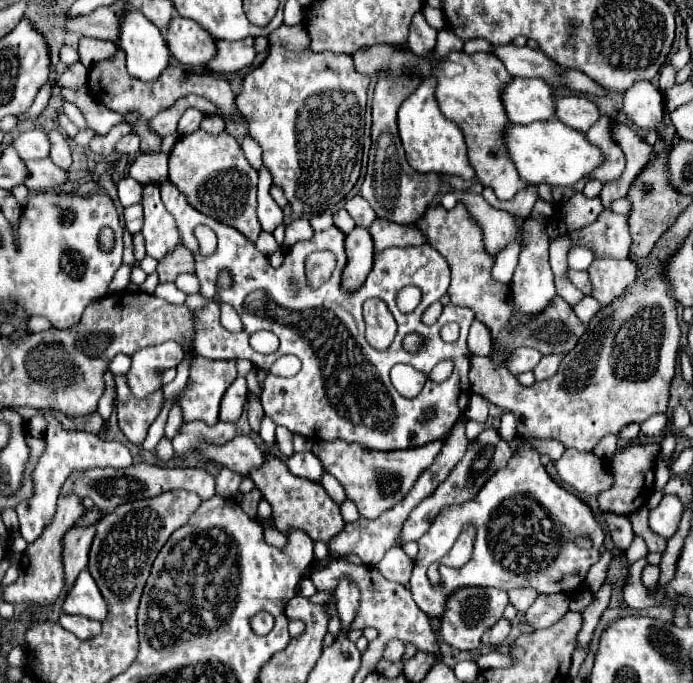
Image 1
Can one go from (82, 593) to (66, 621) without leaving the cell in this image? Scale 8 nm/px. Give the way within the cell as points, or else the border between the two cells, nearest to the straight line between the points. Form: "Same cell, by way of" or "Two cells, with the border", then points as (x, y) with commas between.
Two cells, with the border (64, 613), (69, 615), (82, 615), (83, 617), (88, 617), (93, 621), (99, 621), (99, 623), (102, 624)

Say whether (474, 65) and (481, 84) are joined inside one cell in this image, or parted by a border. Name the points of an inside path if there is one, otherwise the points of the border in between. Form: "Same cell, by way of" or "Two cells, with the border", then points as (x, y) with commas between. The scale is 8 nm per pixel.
Same cell, by way of (475, 76)

